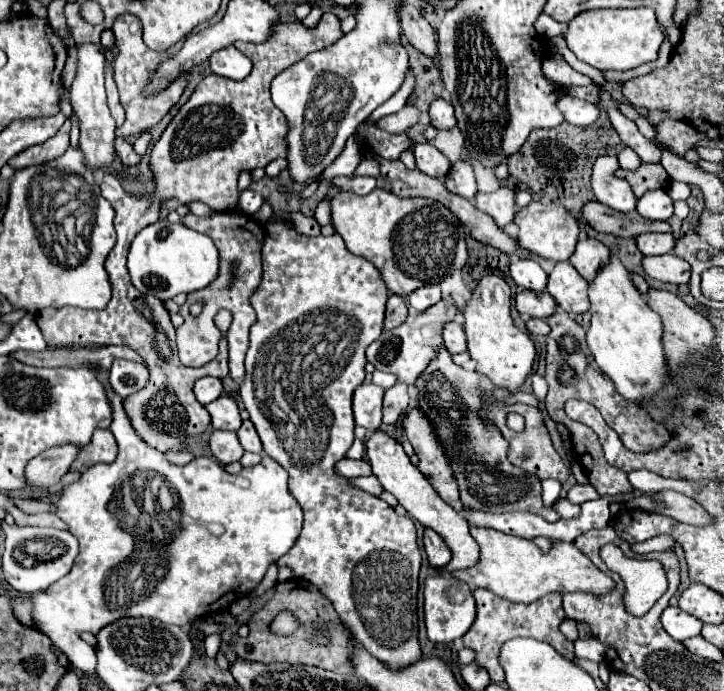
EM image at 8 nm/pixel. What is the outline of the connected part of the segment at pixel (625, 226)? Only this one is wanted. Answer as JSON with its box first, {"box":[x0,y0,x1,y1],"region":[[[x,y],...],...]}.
{"box":[584,201,670,237],"region":[[[598,201],[584,205],[584,219],[602,233],[610,233],[616,237],[638,237],[642,233],[670,233],[668,223],[652,223],[644,219],[636,211],[620,213],[604,207]]]}

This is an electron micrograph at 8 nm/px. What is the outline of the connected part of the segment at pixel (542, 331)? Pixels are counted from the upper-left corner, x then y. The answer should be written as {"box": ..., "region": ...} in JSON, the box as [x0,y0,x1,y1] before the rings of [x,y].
{"box":[526,319,550,335],"region":[[[528,319],[526,321],[526,329],[532,333],[532,335],[548,335],[550,333],[550,327],[544,319]]]}

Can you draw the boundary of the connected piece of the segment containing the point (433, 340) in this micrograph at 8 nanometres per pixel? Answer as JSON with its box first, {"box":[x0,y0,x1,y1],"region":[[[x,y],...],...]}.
{"box":[366,299,458,385],"region":[[[440,299],[436,305],[428,307],[426,311],[418,313],[418,315],[408,315],[408,319],[390,331],[382,331],[382,335],[366,349],[366,357],[368,361],[380,369],[380,371],[388,371],[388,373],[396,373],[398,381],[412,385],[418,375],[428,367],[428,363],[432,359],[436,359],[438,349],[444,345],[442,341],[442,329],[448,321],[454,321],[458,313],[458,307],[452,305],[446,299]]]}

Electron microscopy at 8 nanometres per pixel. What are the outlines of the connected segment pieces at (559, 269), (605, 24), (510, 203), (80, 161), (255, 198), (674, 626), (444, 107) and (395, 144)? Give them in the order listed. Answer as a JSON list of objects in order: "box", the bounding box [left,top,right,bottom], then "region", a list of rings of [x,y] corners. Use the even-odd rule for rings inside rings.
[{"box":[548,261,590,315],"region":[[[560,261],[548,277],[548,293],[554,297],[560,309],[570,315],[586,313],[590,309],[588,281],[576,273],[570,261]]]},{"box":[566,9,664,71],"region":[[[604,9],[604,11],[584,11],[584,15],[576,15],[568,25],[566,43],[568,49],[584,63],[606,71],[626,71],[634,69],[642,63],[650,63],[658,59],[658,49],[664,41],[664,33],[656,21],[652,9]]]},{"box":[476,187,516,227],"region":[[[500,187],[494,193],[478,193],[476,195],[476,207],[484,213],[488,213],[500,227],[512,223],[516,215],[516,201],[514,191],[508,187]]]},{"box":[48,147,94,179],"region":[[[70,147],[62,157],[58,157],[53,160],[48,167],[54,169],[60,169],[64,173],[70,173],[70,175],[80,175],[82,179],[94,179],[92,177],[92,171],[88,171],[84,167],[84,157],[80,155],[80,149],[78,147]]]},{"box":[238,189,264,215],"region":[[[246,189],[244,193],[240,193],[240,203],[238,203],[238,205],[240,205],[240,209],[242,209],[244,213],[248,213],[248,215],[256,215],[256,213],[260,211],[262,203],[264,203],[262,195],[256,193],[256,191],[252,191],[252,189]]]},{"box":[660,607,702,641],"region":[[[668,607],[662,617],[660,623],[664,627],[664,631],[676,639],[676,641],[686,641],[688,637],[696,637],[702,631],[702,623],[700,619],[680,611],[680,607]]]},{"box":[430,99,456,129],"region":[[[444,99],[432,101],[432,105],[430,105],[430,123],[436,129],[452,129],[456,125],[452,103],[448,103]]]},{"box":[358,123,410,159],"region":[[[364,123],[360,125],[358,129],[364,137],[362,137],[362,143],[368,143],[374,147],[374,151],[378,155],[382,155],[384,159],[398,159],[402,151],[406,151],[410,147],[410,141],[406,137],[406,133],[400,133],[400,135],[390,135],[382,129],[378,129],[376,125],[372,127],[366,127]]]}]

